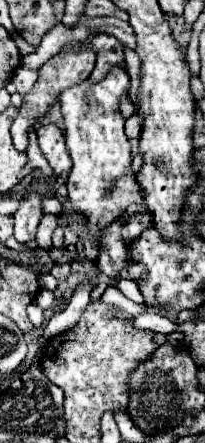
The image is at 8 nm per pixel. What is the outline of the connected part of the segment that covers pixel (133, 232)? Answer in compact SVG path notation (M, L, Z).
M144 213L144 215L136 215L136 217L132 217L126 225L124 225L124 241L132 241L132 239L136 239L148 225L152 223L152 217L148 215L148 213Z

